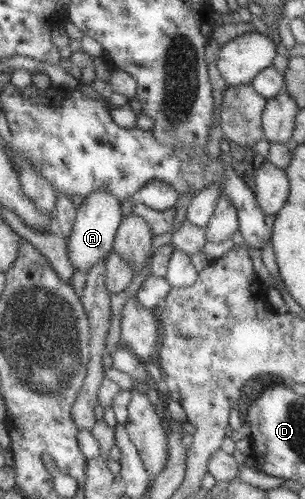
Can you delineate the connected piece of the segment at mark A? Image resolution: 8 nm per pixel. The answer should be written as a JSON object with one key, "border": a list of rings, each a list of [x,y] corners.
{"border":[[[104,188],[92,192],[77,209],[77,220],[68,239],[68,257],[76,271],[91,274],[100,259],[106,259],[113,252],[113,240],[121,224],[120,201]]]}

